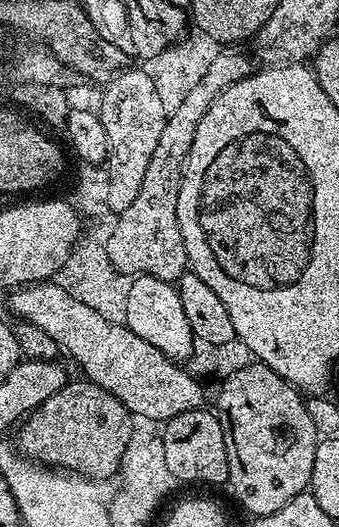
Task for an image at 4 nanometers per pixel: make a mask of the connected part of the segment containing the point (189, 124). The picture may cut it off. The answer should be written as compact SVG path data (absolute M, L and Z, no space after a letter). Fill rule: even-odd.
M240 46L221 47L209 70L199 79L198 86L182 98L178 107L167 113L158 147L150 157L150 166L146 166L146 178L142 178L138 198L134 198L134 202L130 202L130 206L115 217L107 233L108 257L125 276L153 276L176 282L189 271L186 246L182 242L182 230L178 226L176 213L184 163L190 154L190 142L194 142L194 130L198 130L198 122L202 122L214 98L254 71L254 64L244 50Z

